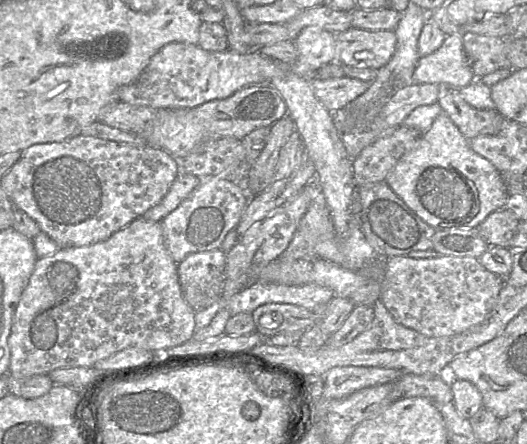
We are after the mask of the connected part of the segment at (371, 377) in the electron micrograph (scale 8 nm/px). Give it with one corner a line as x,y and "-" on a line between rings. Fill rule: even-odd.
337,366
325,375
323,399
341,399
361,389
395,382
401,372
392,368
372,366

